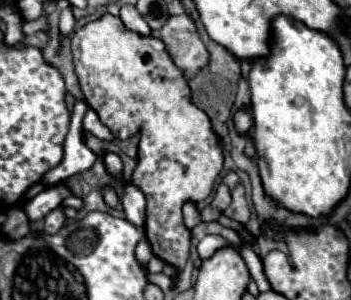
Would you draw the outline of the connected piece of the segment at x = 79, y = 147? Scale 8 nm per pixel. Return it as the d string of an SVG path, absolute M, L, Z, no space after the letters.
M81 101L75 103L73 115L71 115L69 135L65 139L65 157L63 157L63 163L59 167L47 171L41 177L41 183L43 185L57 185L57 183L65 181L71 175L89 169L95 163L97 155L91 153L87 149L87 145L81 141L81 121L83 121L85 111L87 111L87 105L85 103L81 103Z

